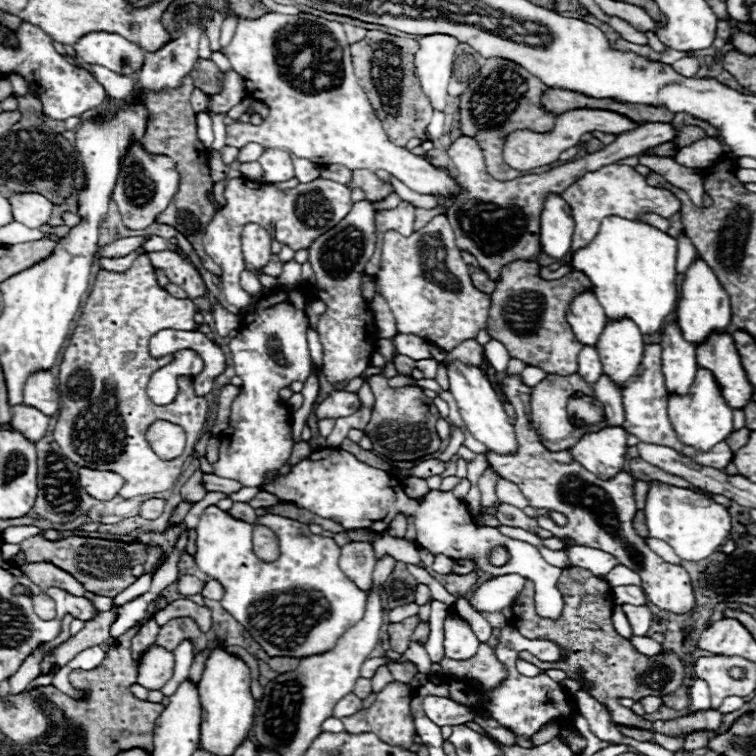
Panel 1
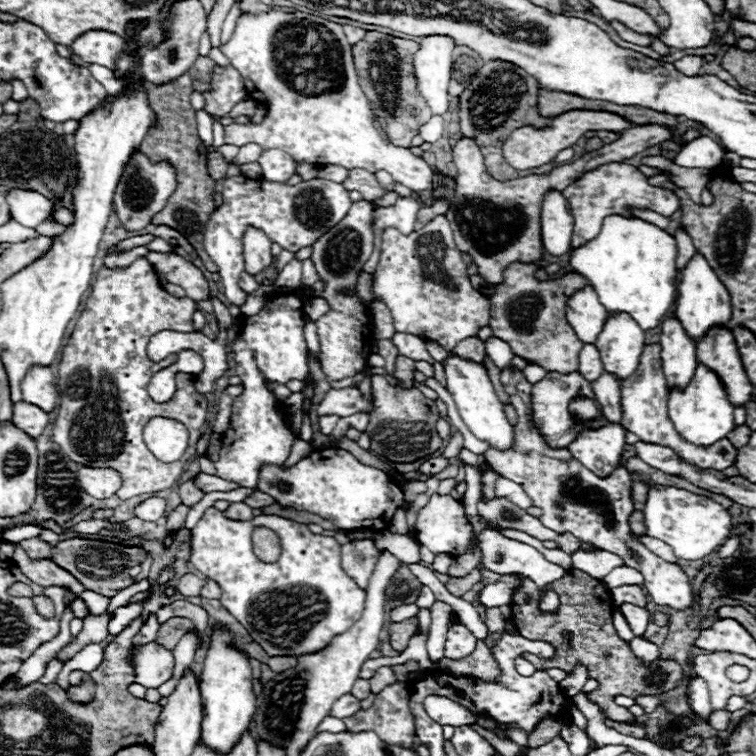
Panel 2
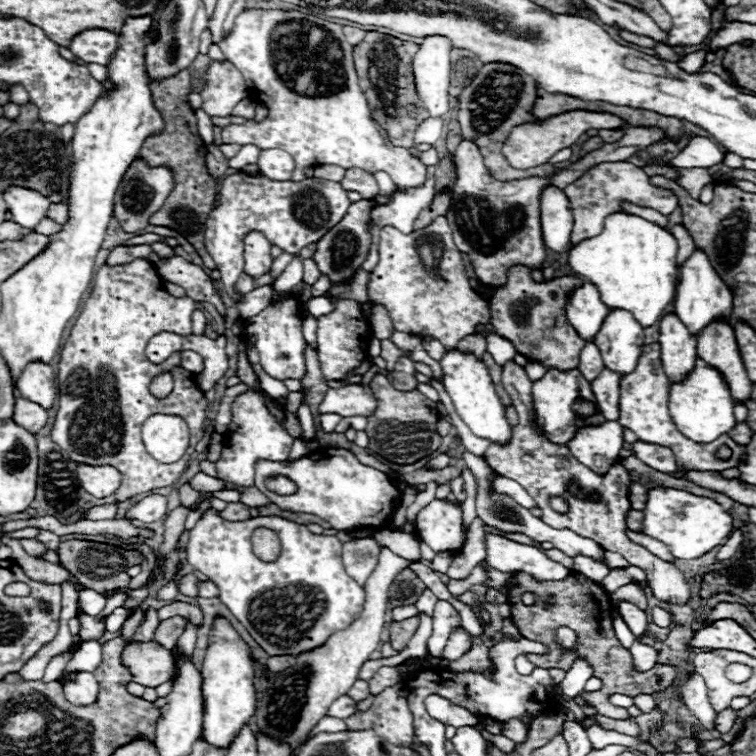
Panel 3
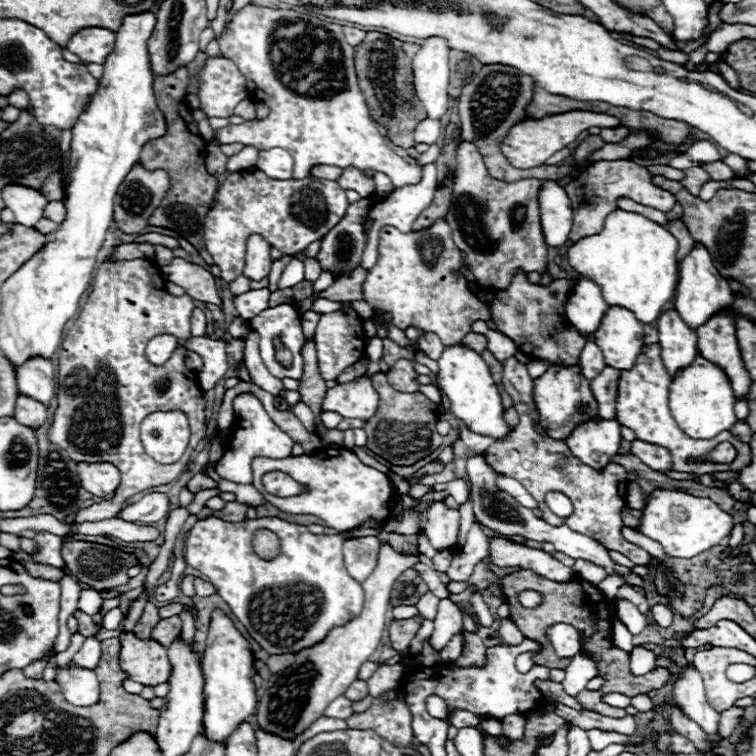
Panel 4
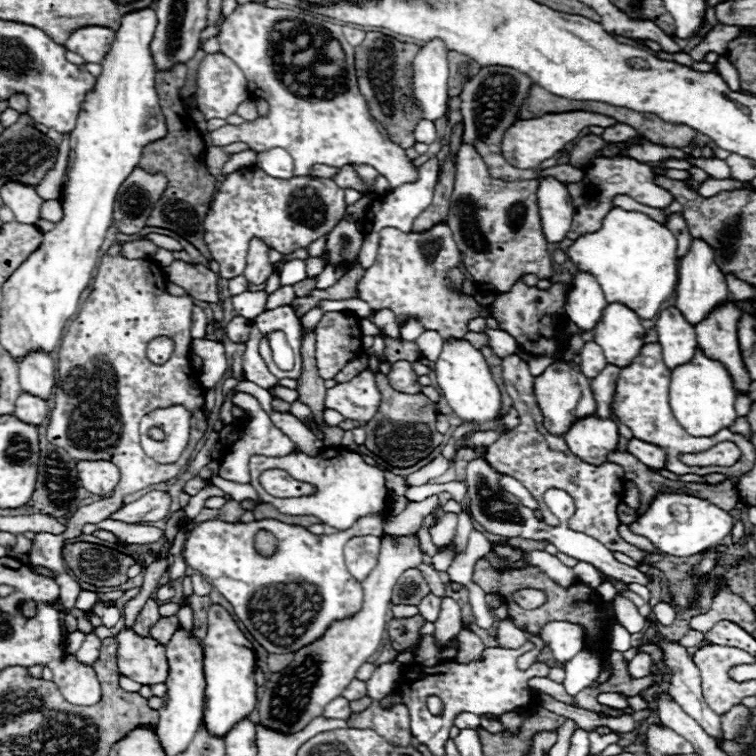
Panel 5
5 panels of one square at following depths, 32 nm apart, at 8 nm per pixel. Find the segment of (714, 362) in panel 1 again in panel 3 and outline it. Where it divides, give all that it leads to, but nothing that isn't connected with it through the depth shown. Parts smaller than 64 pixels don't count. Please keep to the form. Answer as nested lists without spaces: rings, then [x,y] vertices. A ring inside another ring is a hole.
[[[714,320],[700,330],[698,356],[722,372],[734,402],[746,402],[750,398],[752,382],[742,366],[734,328],[728,320]]]

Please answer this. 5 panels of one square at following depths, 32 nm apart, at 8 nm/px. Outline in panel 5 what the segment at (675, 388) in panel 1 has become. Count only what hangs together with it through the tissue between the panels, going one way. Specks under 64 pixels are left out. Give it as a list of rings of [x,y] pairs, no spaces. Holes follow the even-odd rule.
[[[676,306],[660,312],[660,316],[656,318],[656,332],[668,368],[676,368],[678,364],[688,362],[694,356],[698,346],[694,326],[686,322]]]

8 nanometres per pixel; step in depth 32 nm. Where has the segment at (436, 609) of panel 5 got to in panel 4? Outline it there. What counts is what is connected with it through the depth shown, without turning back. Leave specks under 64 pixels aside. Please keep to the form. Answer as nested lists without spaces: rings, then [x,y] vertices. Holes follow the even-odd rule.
[[[432,592],[422,596],[422,600],[416,604],[418,610],[420,610],[420,616],[424,616],[428,620],[434,620],[436,612],[438,612],[438,602],[440,602],[440,598],[436,598]]]

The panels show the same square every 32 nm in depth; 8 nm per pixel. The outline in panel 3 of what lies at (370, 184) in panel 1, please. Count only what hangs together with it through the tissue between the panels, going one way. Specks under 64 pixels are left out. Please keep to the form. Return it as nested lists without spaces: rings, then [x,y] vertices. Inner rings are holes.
[[[348,168],[344,178],[340,180],[340,186],[344,190],[356,190],[364,200],[374,200],[378,196],[378,184],[370,172]]]

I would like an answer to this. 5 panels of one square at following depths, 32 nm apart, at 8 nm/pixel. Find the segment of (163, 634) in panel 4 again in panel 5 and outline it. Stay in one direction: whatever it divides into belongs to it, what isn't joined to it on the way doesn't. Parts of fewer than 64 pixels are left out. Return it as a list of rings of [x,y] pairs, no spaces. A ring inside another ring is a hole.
[[[166,616],[166,618],[160,618],[152,628],[150,628],[150,636],[162,644],[166,644],[174,630],[178,628],[178,618],[176,616]]]

